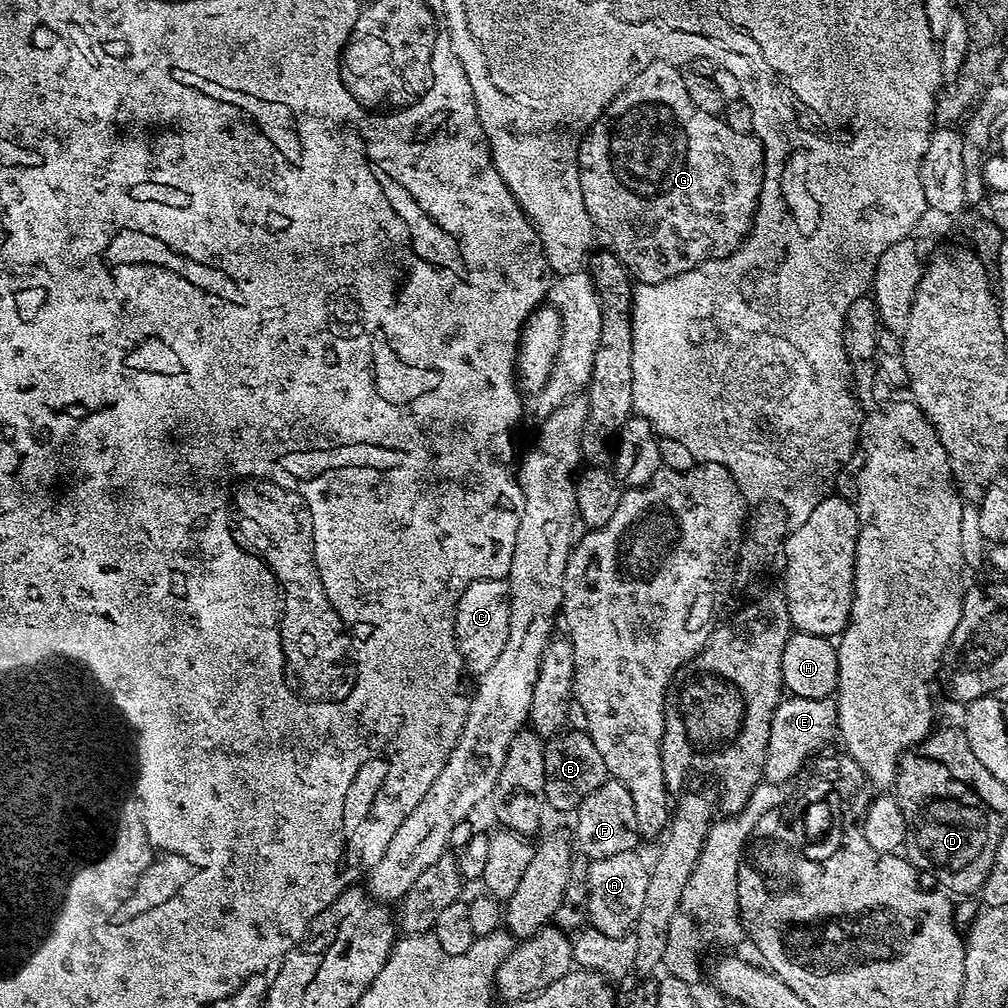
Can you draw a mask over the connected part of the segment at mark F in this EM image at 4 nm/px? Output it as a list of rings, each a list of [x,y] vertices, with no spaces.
[[[611,778],[605,780],[594,794],[590,794],[580,803],[574,813],[576,819],[576,836],[574,848],[585,860],[601,860],[611,858],[613,854],[635,852],[642,844],[638,834],[638,821],[634,815],[634,798],[630,798],[630,790],[622,786],[622,782]]]

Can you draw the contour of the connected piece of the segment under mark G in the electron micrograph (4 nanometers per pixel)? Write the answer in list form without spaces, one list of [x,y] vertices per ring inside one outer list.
[[[665,60],[654,62],[650,66],[646,66],[646,70],[642,70],[638,74],[638,78],[634,78],[634,82],[630,82],[630,86],[626,86],[626,90],[622,90],[612,101],[610,106],[606,106],[606,110],[592,124],[590,131],[581,139],[580,149],[578,150],[578,182],[582,182],[582,202],[586,206],[586,214],[588,215],[591,227],[596,228],[600,232],[608,235],[611,251],[615,252],[617,258],[626,265],[629,273],[641,284],[657,284],[658,282],[666,282],[670,278],[674,278],[678,274],[686,274],[686,270],[694,270],[700,264],[705,264],[711,260],[718,258],[727,258],[734,250],[738,250],[740,245],[748,238],[749,232],[752,231],[752,221],[756,218],[756,207],[760,202],[760,191],[762,190],[762,182],[764,181],[764,147],[760,141],[759,135],[752,132],[743,132],[742,130],[734,130],[720,116],[714,114],[706,114],[706,110],[698,110],[698,106],[694,106],[694,101],[690,99],[690,94],[686,94],[686,82],[684,81],[684,72],[677,65],[668,64]]]

